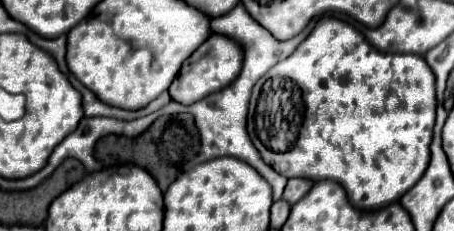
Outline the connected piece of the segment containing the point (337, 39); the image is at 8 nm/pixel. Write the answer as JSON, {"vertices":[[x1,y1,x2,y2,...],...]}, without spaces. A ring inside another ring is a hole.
{"vertices":[[321,17,317,21,315,29,311,31,311,35,285,61,279,61,275,67,271,67,271,71,267,71,267,75,263,75,257,81,257,85,253,87,247,129,249,129,249,137,253,141,253,145,259,149,265,163,269,163,281,175,305,177,305,179,313,179,313,181,333,179,343,185,353,207,371,211,371,209,385,207,393,201,399,201,401,195,407,193,407,189,411,189,415,185,415,181,425,173,425,169,429,165,429,145,431,145,433,125,435,125,435,107,437,107,435,75,421,55,399,55,399,53,387,55,383,51,375,51,375,47,371,47,367,43,367,39,353,25,349,25,341,19,335,19,335,17]]}

